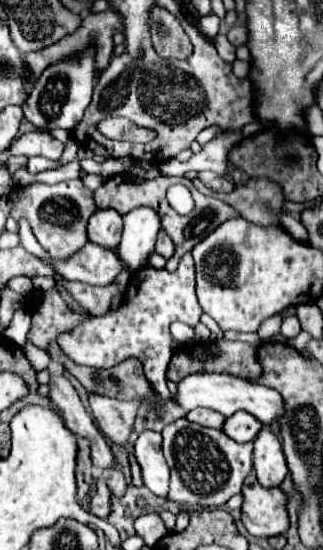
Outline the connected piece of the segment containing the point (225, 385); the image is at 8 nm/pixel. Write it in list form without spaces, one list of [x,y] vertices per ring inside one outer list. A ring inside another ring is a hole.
[[[193,373],[193,375],[183,377],[177,385],[175,403],[179,407],[183,407],[185,411],[193,411],[197,407],[207,407],[207,409],[219,411],[225,417],[231,417],[235,411],[243,409],[243,411],[255,415],[263,425],[271,425],[273,421],[277,421],[283,411],[283,399],[275,389],[257,385],[257,383],[249,383],[247,379],[239,379],[233,375],[225,375],[225,373]]]

